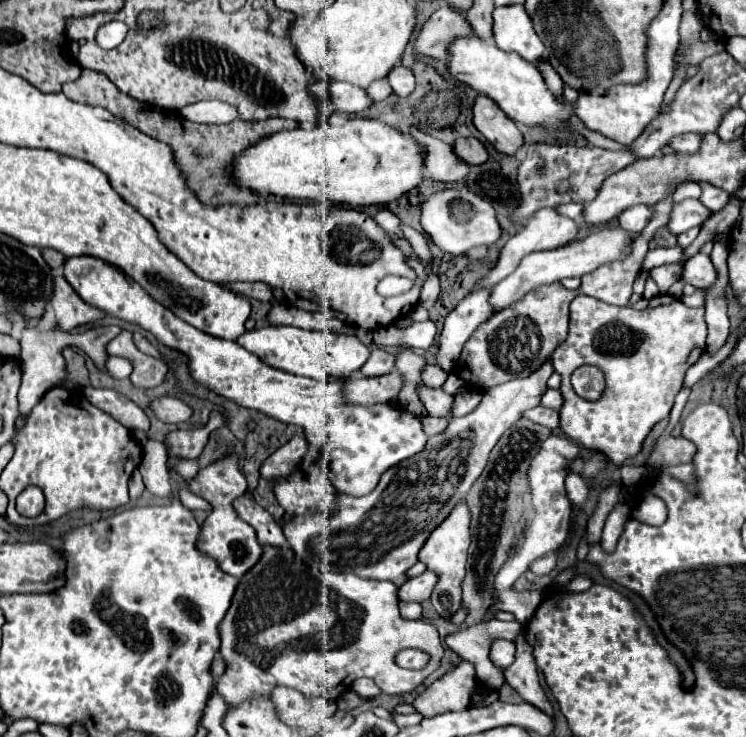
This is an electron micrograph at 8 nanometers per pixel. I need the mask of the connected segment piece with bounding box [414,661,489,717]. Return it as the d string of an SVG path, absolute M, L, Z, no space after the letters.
M462 661L450 675L444 675L420 693L414 707L424 717L430 717L444 711L464 711L468 705L478 706L488 694L486 688L478 685L474 663Z

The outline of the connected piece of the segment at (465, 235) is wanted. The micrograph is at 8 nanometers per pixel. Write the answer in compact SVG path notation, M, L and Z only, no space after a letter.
M446 189L430 195L422 203L420 223L424 231L434 239L434 243L442 251L448 251L452 255L464 255L468 249L478 245L492 245L502 235L494 207L488 201L484 201L480 195L472 191L460 191L460 189Z

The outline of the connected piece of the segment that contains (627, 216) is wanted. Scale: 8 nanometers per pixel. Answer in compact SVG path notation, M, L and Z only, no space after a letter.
M636 205L636 207L628 207L624 213L620 213L618 221L620 221L620 227L634 231L634 233L640 233L648 225L652 215L654 215L654 207Z

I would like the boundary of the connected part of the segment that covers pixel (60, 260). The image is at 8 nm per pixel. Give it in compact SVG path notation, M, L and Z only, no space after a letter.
M44 249L42 251L44 255L44 261L52 267L52 269L58 269L64 265L64 255L60 255L60 251L52 251L52 249Z

